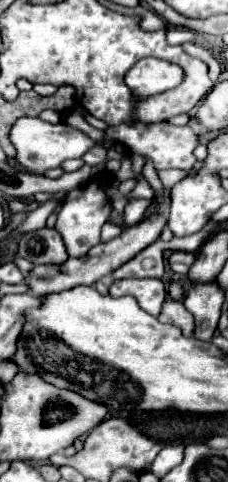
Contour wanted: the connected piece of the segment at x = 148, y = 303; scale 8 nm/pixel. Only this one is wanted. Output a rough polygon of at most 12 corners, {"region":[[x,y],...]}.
{"region":[[157,278],[115,280],[113,298],[133,296],[159,316],[167,290]]}

